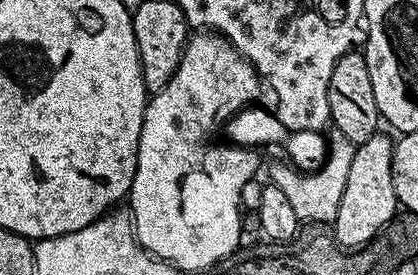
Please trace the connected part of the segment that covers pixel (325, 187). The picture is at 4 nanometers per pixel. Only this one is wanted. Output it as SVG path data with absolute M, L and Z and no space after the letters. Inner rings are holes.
M334 133L329 136L328 146L326 160L315 171L300 171L289 162L283 161L276 164L268 176L269 182L288 196L292 210L303 224L333 224L336 209L340 209L340 197L344 193L344 181L348 181L348 169L352 165L355 144L349 143L343 135Z

